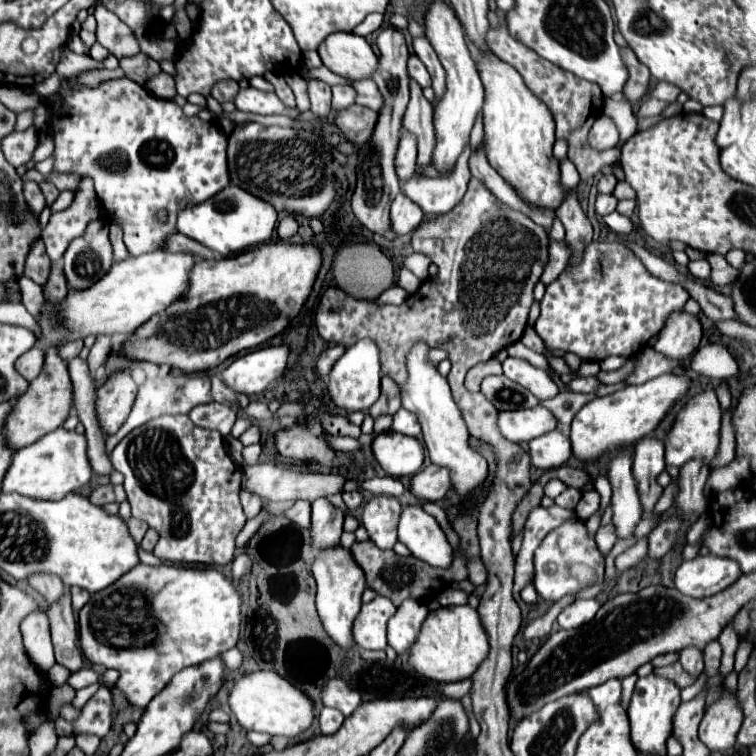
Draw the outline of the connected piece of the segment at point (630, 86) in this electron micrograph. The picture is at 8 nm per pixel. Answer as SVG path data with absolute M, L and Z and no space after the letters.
M625 47L621 51L621 55L623 55L623 61L625 61L627 71L629 71L629 79L627 79L623 93L629 101L641 101L641 97L647 93L649 69L637 61L637 57L633 55L633 51L629 47Z

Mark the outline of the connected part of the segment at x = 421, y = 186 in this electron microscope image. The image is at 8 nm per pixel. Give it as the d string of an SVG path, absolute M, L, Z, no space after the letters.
M467 145L465 151L459 157L457 169L451 173L451 177L421 177L415 175L403 183L403 193L417 203L423 213L429 215L445 215L449 213L465 195L467 183L471 179L469 173L469 157L471 155L471 146Z

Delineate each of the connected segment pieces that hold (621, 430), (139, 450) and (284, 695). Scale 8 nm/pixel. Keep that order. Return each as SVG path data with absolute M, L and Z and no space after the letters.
M663 373L643 385L631 385L607 397L597 397L585 403L571 423L573 455L579 457L581 461L595 461L599 455L607 453L609 449L639 441L641 437L655 431L657 425L669 413L669 409L679 399L689 395L693 387L695 387L695 381L687 375Z
M163 415L123 437L111 461L125 477L133 517L159 533L155 557L163 563L227 565L233 561L235 539L247 517L239 501L241 467L229 459L219 431L201 429L187 415Z
M257 671L243 675L229 691L229 707L243 729L267 735L283 735L289 739L309 729L313 721L311 699L275 671Z

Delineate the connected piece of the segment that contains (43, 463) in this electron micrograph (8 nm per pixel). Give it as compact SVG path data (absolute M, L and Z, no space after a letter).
M63 427L43 435L39 441L15 451L3 479L3 491L17 491L33 499L63 499L91 481L93 469L87 459L87 439Z

